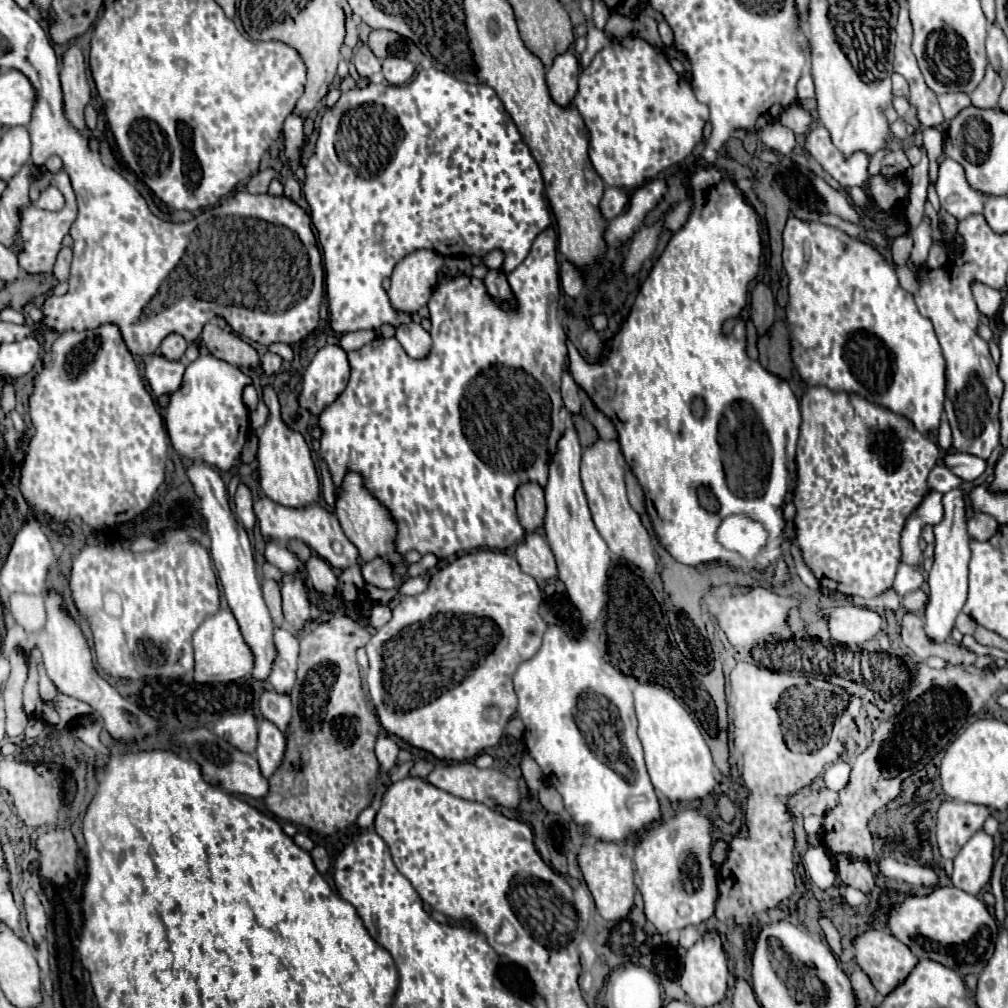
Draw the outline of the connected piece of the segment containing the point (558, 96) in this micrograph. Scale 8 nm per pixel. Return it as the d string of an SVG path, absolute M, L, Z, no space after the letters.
M572 52L558 54L552 66L546 70L546 84L548 84L550 96L560 106L570 104L572 98L576 96L578 74L580 74L580 64Z

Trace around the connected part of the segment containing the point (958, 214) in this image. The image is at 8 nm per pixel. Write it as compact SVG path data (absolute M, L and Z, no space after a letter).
M944 158L940 162L936 192L942 208L956 220L964 220L970 214L980 214L984 208L984 196L970 188L964 168L952 158Z

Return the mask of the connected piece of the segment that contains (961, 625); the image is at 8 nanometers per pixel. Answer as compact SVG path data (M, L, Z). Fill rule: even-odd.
M960 612L958 618L956 618L956 628L958 628L962 634L974 634L976 622L974 622L970 616L966 616L964 612Z

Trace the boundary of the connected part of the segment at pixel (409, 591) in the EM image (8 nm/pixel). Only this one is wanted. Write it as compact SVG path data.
M408 578L408 580L404 580L402 582L402 586L400 586L400 594L402 596L412 596L412 594L420 594L420 592L424 592L424 588L428 586L428 580L424 580L424 578Z

